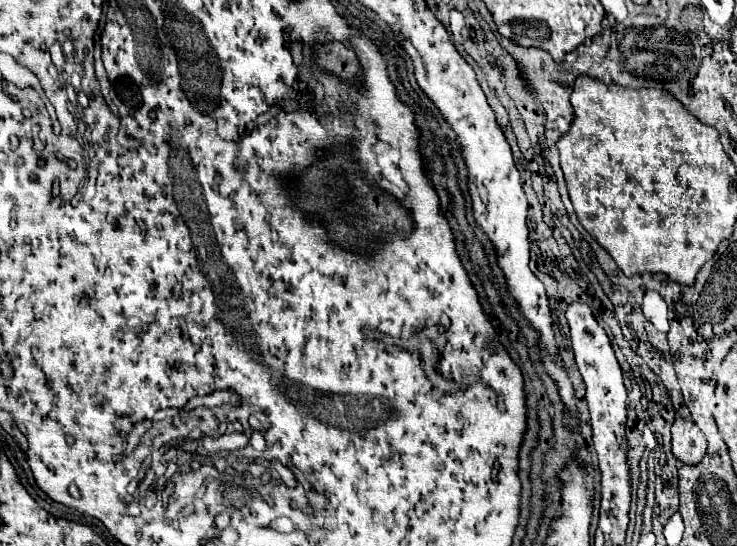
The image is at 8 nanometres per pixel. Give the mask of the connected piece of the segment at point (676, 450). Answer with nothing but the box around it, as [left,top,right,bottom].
[672,417,708,464]

